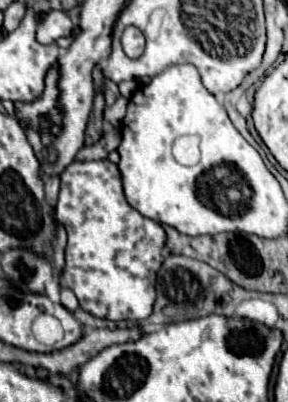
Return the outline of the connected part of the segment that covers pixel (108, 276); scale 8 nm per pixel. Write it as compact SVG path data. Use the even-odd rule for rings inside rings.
M109 160L97 162L71 162L61 174L59 202L55 206L57 220L67 230L65 246L65 270L61 274L61 286L67 286L79 298L79 306L93 316L109 320L139 322L151 314L155 302L155 274L161 264L161 248L165 244L165 232L161 224L145 218L131 208L123 196L121 176L117 164Z

